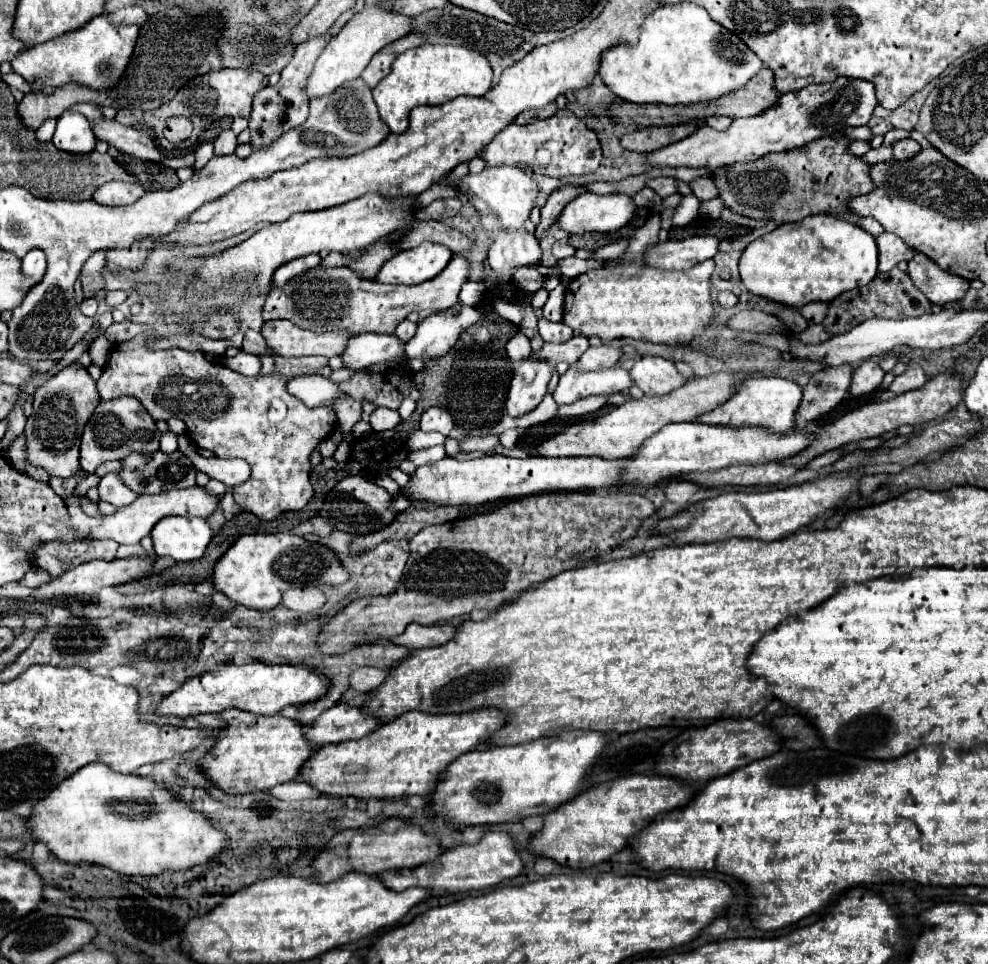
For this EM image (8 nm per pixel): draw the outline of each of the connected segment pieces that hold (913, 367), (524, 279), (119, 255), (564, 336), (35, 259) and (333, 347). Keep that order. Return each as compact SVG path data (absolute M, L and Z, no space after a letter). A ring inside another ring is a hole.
M908 362L906 372L894 378L890 390L892 390L894 394L904 394L904 392L916 390L916 388L922 388L924 384L926 384L926 374L924 374L924 370L920 368L920 364Z
M528 264L528 266L522 266L516 270L514 274L514 282L520 290L526 290L526 292L536 292L542 288L542 274L538 272L538 266L536 264Z
M148 238L136 246L130 246L130 248L114 248L114 250L108 250L108 256L106 256L106 262L108 262L108 268L110 270L120 270L120 268L140 268L142 262L144 262L144 256L146 256L146 250L150 250L154 246L154 238Z
M546 318L538 320L538 332L544 342L566 342L574 336L574 332L564 322L552 322Z
M30 250L24 258L22 258L22 274L30 280L34 280L34 284L38 284L44 278L46 272L46 256L42 250Z
M288 320L264 322L262 336L268 348L280 356L340 356L344 354L352 334L342 332L314 332L304 330Z

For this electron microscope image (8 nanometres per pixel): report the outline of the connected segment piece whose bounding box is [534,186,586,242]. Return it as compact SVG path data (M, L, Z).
M562 186L560 190L556 190L550 198L548 198L548 202L544 204L544 208L542 208L542 218L540 218L540 222L538 222L538 226L536 226L536 240L538 242L542 242L542 238L544 238L544 234L550 230L550 226L556 222L556 218L560 216L560 212L564 210L564 206L568 204L568 202L572 202L572 198L576 198L578 194L582 194L582 192L586 192L586 188L584 186Z

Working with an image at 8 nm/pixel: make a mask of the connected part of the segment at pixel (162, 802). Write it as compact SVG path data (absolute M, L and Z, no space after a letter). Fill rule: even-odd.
M102 762L80 768L76 774L72 774L72 778L66 778L60 786L56 786L48 798L42 798L30 814L28 826L34 838L42 840L58 860L70 864L102 864L128 876L158 876L164 870L188 870L198 864L206 864L220 852L228 850L230 842L226 832L216 828L208 816L178 800L170 788L158 784L150 776L118 774Z

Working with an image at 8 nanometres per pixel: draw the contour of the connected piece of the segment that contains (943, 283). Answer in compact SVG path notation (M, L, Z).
M916 252L908 262L908 274L914 278L916 288L924 292L932 304L938 306L962 300L970 288L966 278L942 270L934 260L920 252Z

